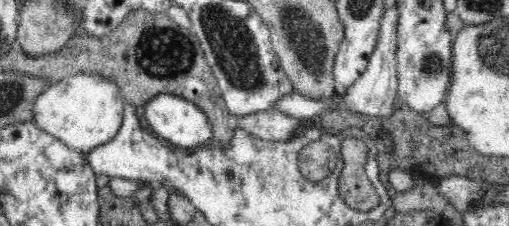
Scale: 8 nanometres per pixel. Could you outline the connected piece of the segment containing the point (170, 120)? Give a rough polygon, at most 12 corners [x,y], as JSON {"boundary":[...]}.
{"boundary":[[158,94],[144,104],[149,130],[191,150],[213,142],[198,103]]}

